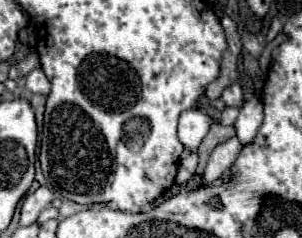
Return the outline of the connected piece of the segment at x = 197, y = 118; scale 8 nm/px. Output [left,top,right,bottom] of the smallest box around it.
[179,109,215,151]

